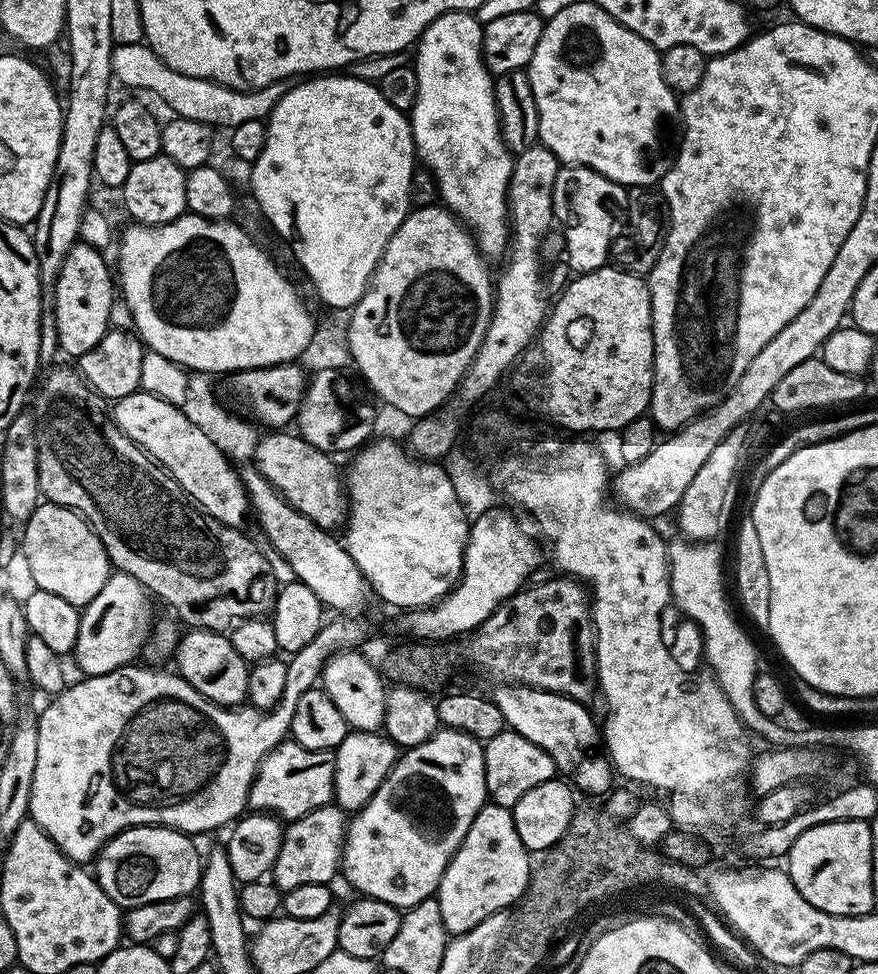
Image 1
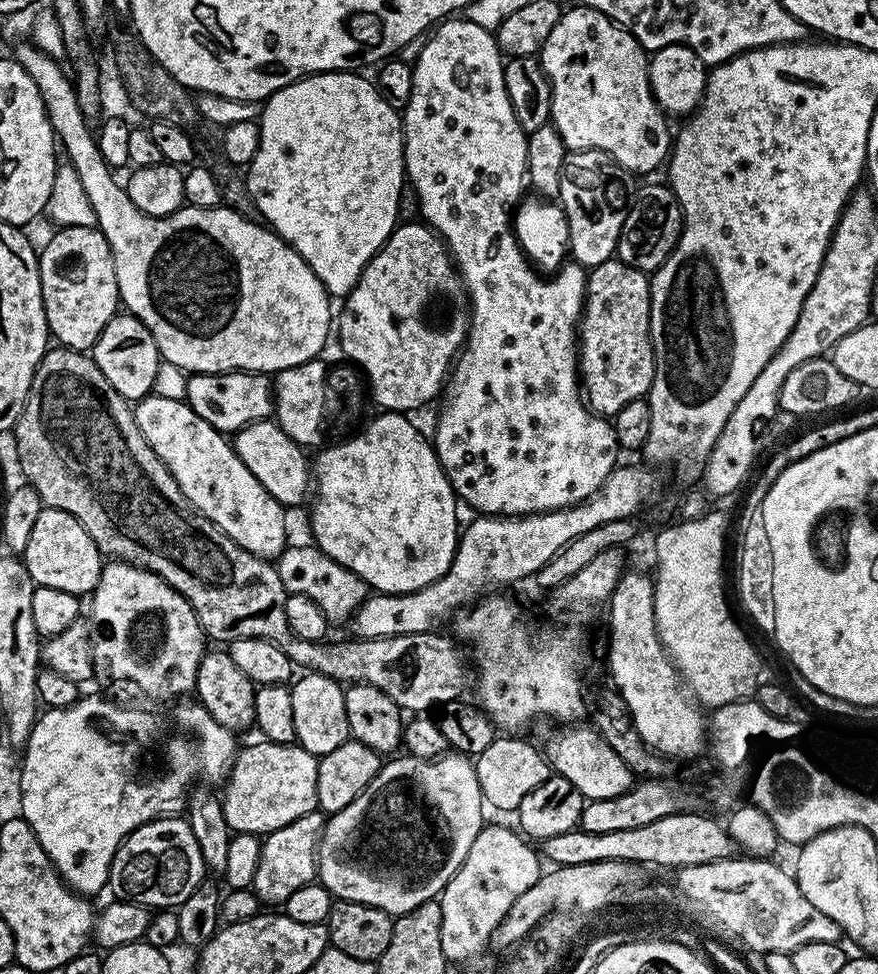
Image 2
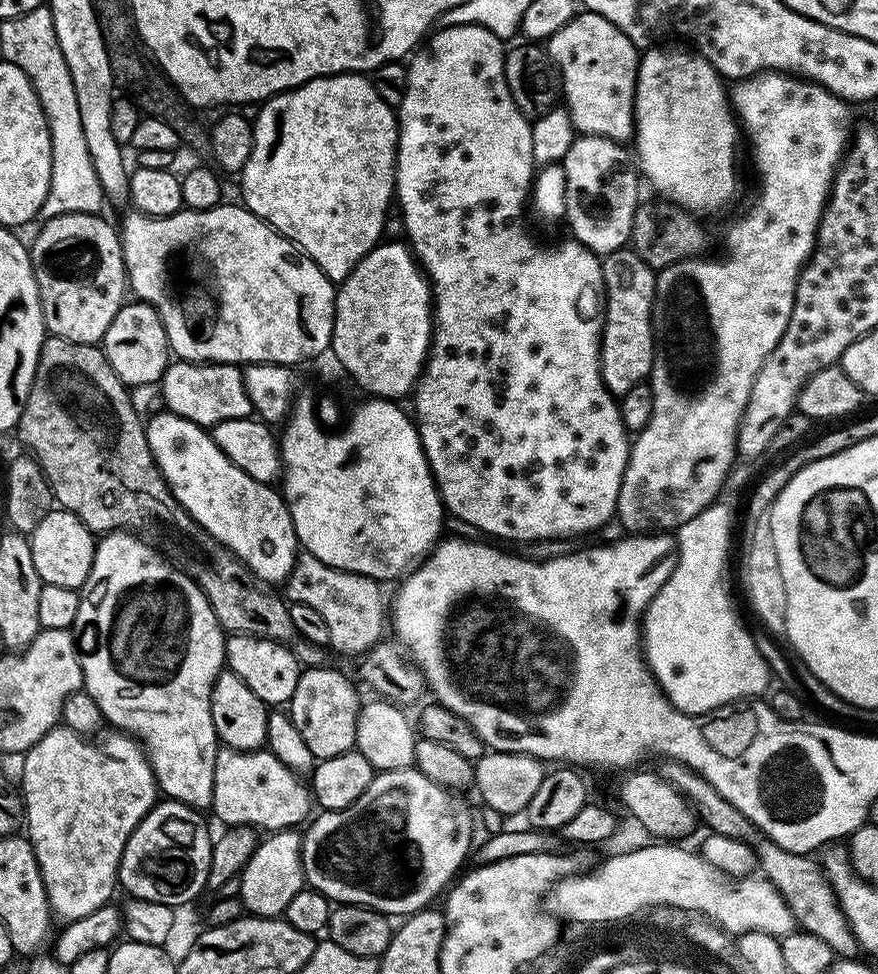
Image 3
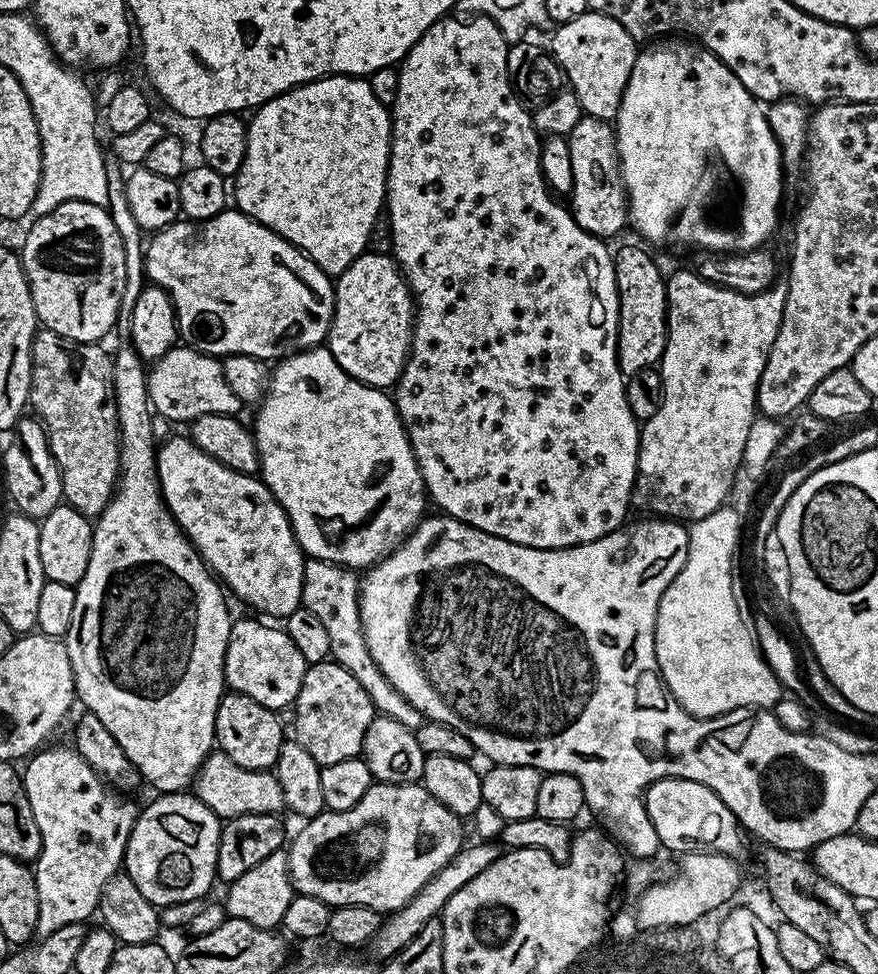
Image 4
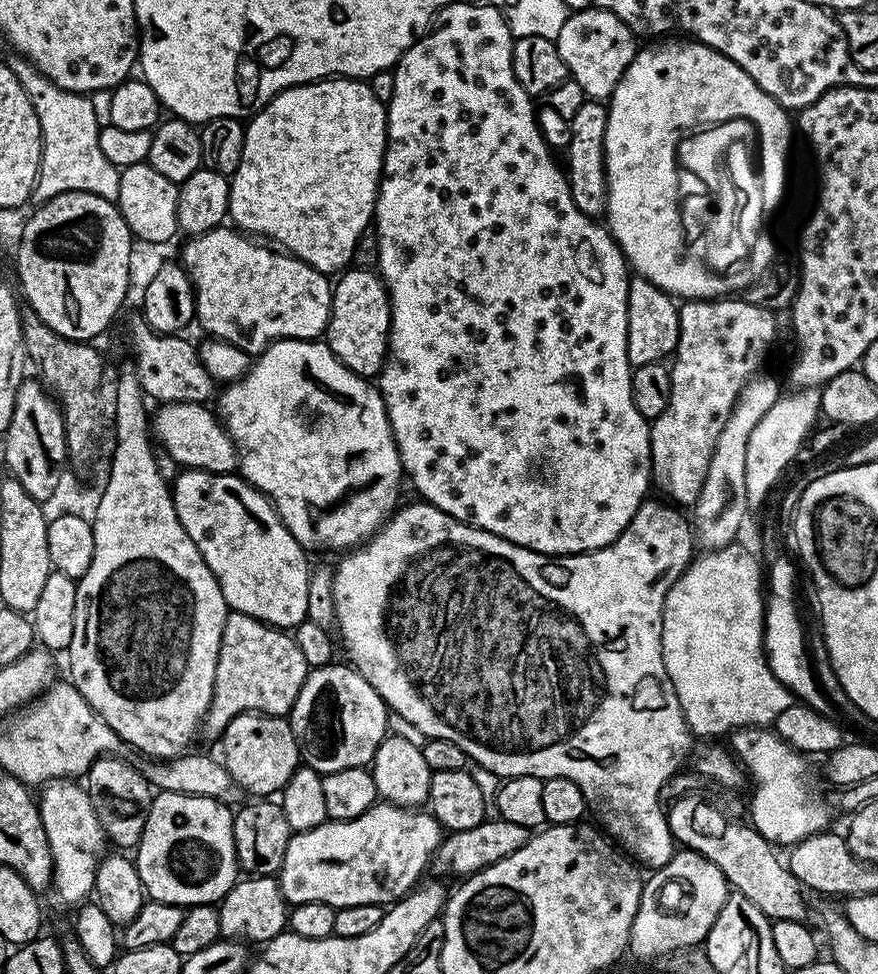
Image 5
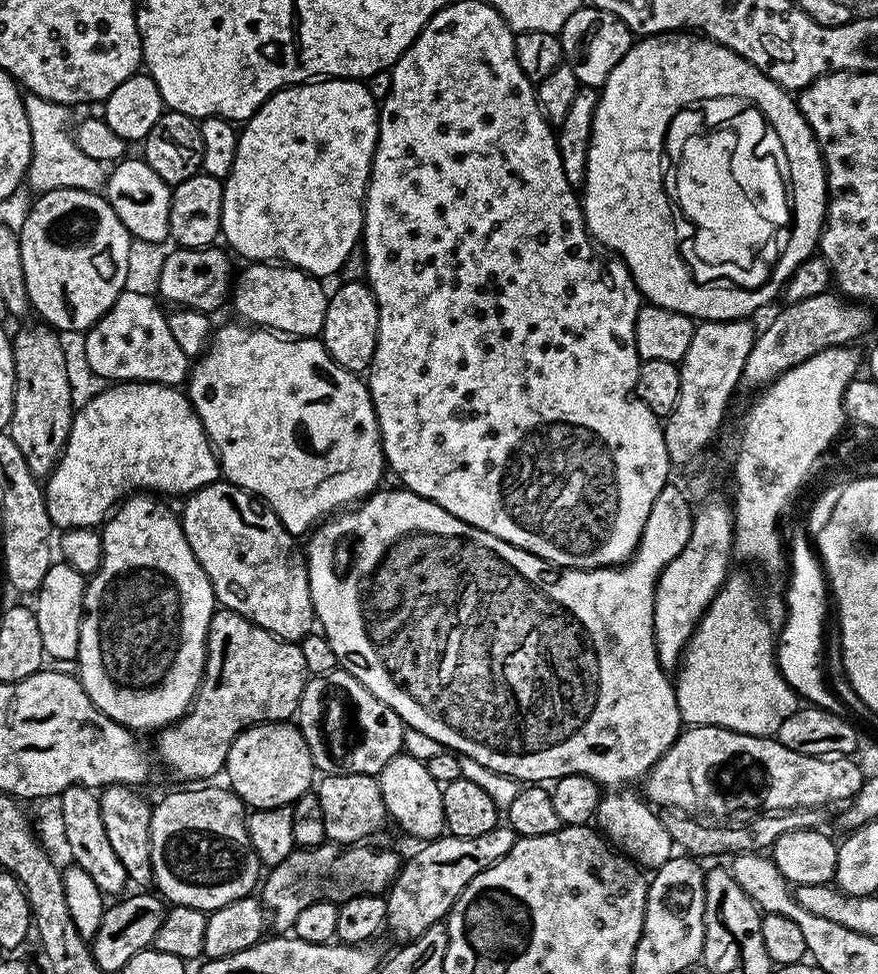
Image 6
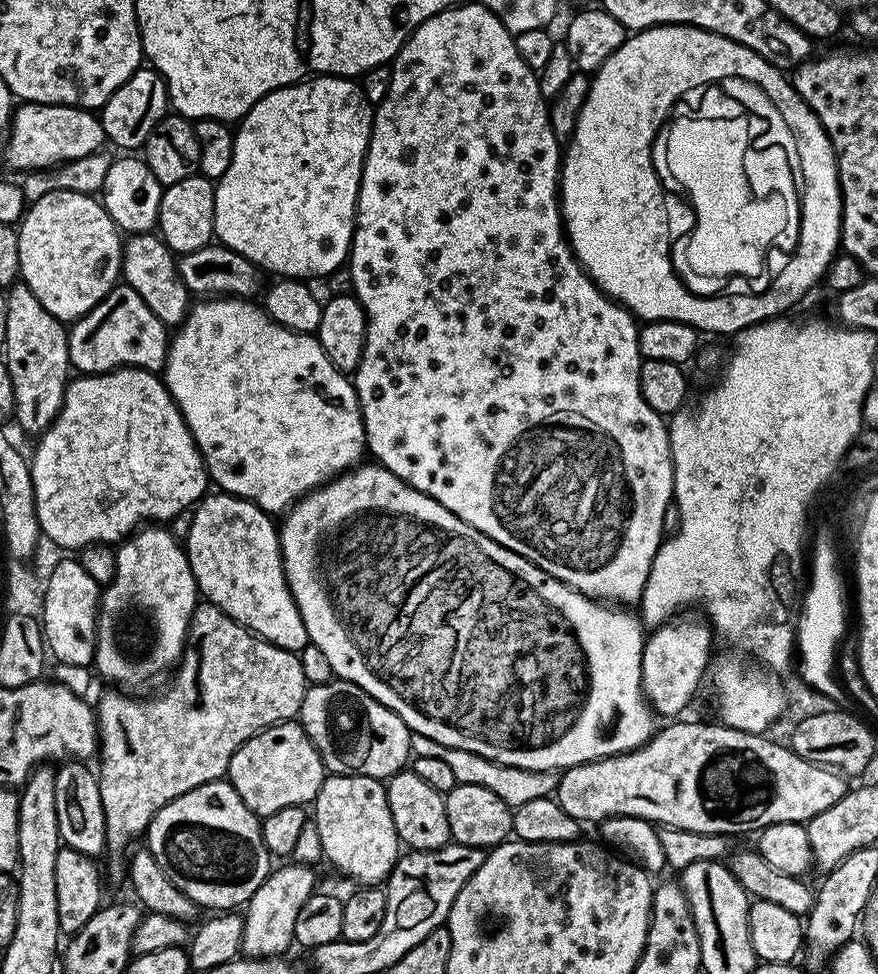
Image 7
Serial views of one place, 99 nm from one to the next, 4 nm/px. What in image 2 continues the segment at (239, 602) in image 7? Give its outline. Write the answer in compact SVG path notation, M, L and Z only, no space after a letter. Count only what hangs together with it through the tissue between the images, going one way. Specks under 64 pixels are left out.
M149 394L143 400L135 401L134 411L146 442L170 470L182 494L195 511L200 512L214 526L218 526L218 530L222 530L234 542L238 542L242 550L269 562L281 556L290 540L288 528L284 525L285 505L277 502L264 489L262 482L258 482L258 478L254 478L254 474L250 474L250 470L242 466L242 460L235 452L227 435L219 432L214 426L210 426L210 422L198 418L198 414L194 414L194 410L184 400Z

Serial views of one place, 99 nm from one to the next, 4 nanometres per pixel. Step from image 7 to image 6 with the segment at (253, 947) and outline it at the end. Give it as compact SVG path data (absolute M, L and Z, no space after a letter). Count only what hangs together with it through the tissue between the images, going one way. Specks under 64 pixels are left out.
M325 842L317 848L297 848L286 858L286 862L271 869L262 880L262 903L265 909L270 910L271 927L273 924L277 933L287 933L294 926L298 914L319 900L339 902L360 892L383 893L395 880L402 863L401 857L392 852L371 852L364 847L368 846Z

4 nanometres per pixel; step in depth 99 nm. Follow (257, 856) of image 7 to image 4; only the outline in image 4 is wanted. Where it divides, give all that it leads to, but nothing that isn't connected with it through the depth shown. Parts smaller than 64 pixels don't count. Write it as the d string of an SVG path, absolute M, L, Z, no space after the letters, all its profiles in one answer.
M187 791L165 792L155 797L153 804L143 805L124 851L123 871L138 886L138 890L153 906L190 902L199 896L207 897L212 883L217 883L216 859L220 841L221 817L216 816L194 794Z

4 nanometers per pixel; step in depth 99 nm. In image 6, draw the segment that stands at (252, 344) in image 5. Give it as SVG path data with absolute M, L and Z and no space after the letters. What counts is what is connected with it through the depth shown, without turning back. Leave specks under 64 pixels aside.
M252 262L234 280L234 304L241 321L292 338L316 338L323 333L329 293L317 277L280 262Z

